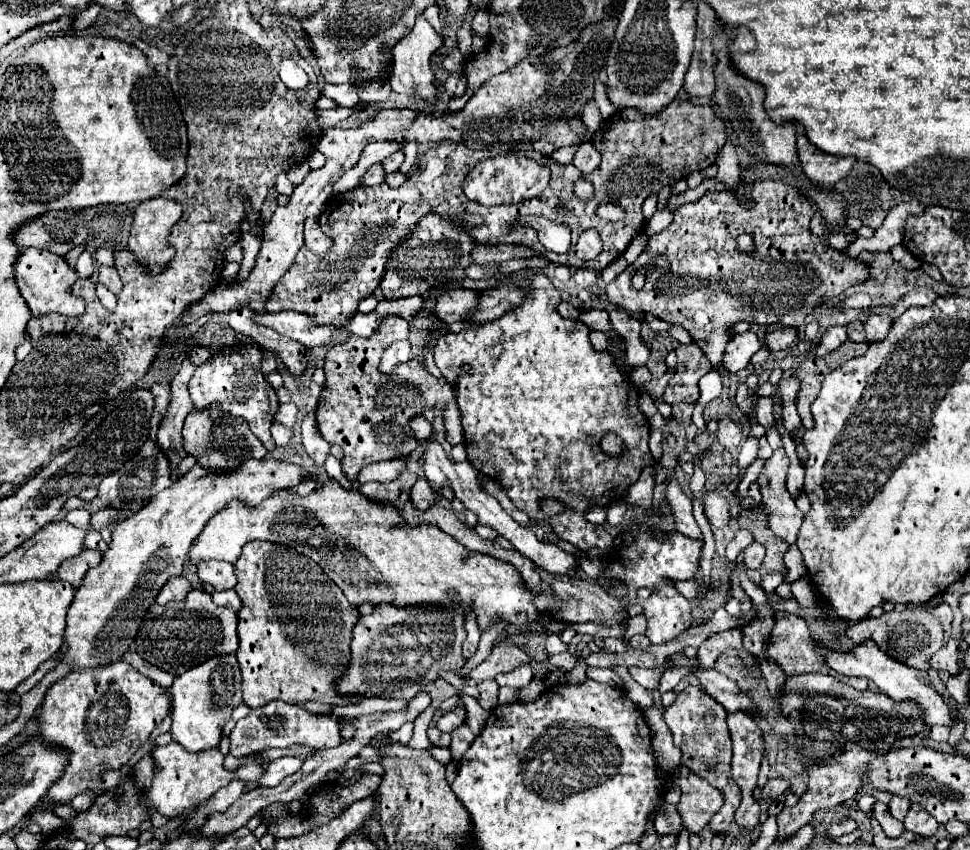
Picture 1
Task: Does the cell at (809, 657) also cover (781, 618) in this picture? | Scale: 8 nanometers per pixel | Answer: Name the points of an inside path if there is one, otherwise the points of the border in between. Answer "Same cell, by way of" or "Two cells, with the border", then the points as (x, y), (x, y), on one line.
Same cell, by way of (793, 640)

